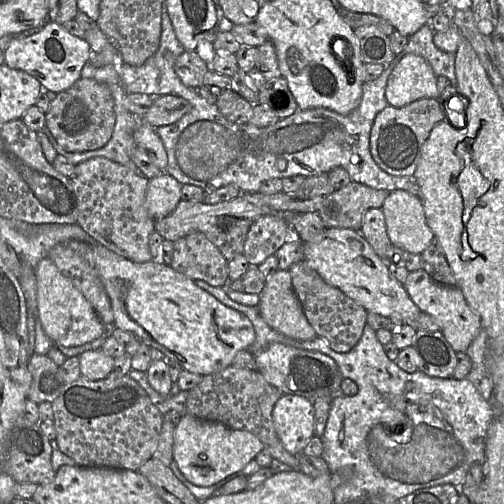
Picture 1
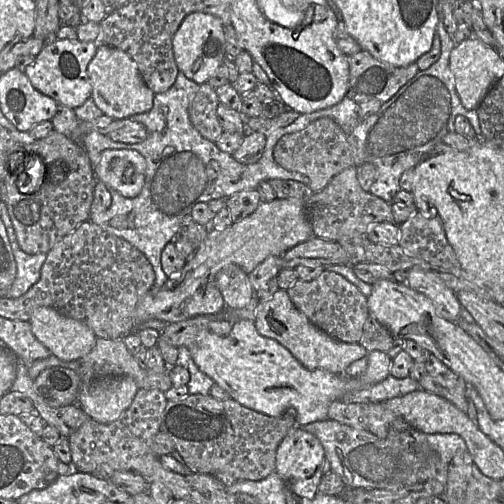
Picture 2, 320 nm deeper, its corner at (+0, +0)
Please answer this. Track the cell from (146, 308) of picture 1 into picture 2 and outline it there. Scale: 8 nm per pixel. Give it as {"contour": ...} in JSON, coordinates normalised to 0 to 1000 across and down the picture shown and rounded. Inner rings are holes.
{"contour":[[[470,635],[450,667],[433,667],[417,655],[373,690],[393,730],[444,772],[460,792],[504,815],[554,827],[571,812],[587,817],[587,839],[601,847],[651,831],[655,802],[696,776],[740,764],[774,744],[778,712],[766,698],[730,698],[726,736],[706,748],[667,742],[599,724],[579,700],[540,671],[518,665],[502,637]]]}

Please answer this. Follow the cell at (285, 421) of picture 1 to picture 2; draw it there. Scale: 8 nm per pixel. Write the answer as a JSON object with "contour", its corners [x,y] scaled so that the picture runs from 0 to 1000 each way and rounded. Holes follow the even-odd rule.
{"contour":[[[595,845],[583,847],[558,875],[548,899],[546,935],[573,970],[595,988],[623,990],[641,940],[657,933],[633,871]]]}

